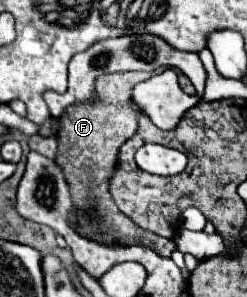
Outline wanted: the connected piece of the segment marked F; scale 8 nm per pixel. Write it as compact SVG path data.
M109 73L95 79L95 99L87 105L71 105L59 117L57 133L57 157L55 163L61 167L71 189L71 199L75 205L75 225L73 229L83 237L103 243L103 245L147 245L155 249L161 257L171 257L177 249L173 239L163 239L151 231L137 227L127 215L119 211L111 193L109 181L117 167L121 145L135 133L137 115L129 105L131 89L135 83L145 81L149 73Z

